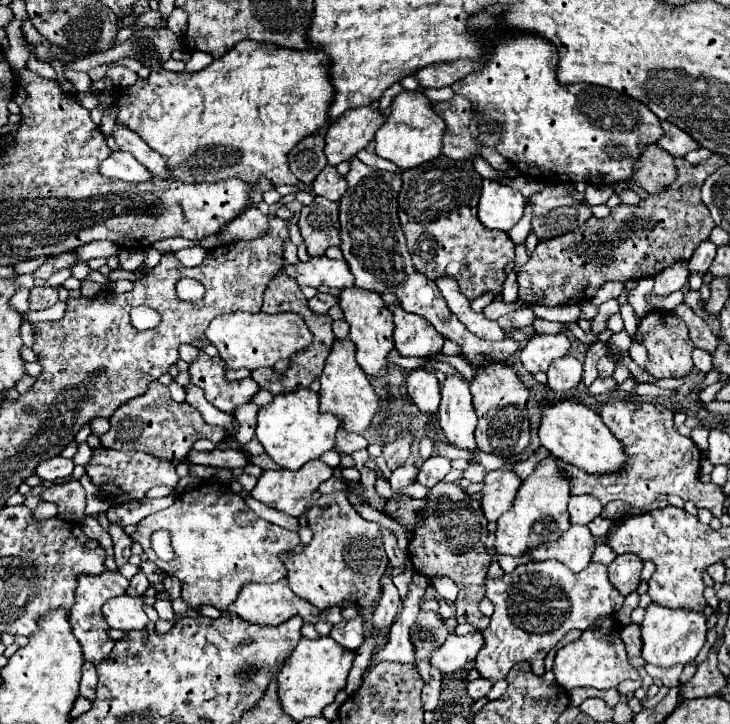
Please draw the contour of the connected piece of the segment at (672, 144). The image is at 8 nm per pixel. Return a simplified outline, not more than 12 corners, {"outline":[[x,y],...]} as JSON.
{"outline":[[670,122],[656,144],[672,156],[686,156],[698,148],[692,136]]}

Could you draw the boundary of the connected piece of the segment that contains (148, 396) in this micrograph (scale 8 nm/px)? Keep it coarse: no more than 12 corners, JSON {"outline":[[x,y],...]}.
{"outline":[[156,380],[122,404],[100,438],[104,448],[186,460],[192,444],[218,444],[190,404]]}

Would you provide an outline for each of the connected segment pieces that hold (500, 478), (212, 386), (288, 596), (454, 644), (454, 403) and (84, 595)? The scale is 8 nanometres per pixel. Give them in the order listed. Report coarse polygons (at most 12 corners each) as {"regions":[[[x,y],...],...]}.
{"regions":[[[514,470],[488,472],[484,516],[494,522],[512,508],[520,488]],[[220,356],[190,364],[192,384],[224,412],[250,402],[252,378],[228,382]],[[288,580],[246,584],[232,604],[242,620],[316,624],[320,610]],[[452,632],[430,662],[444,676],[462,670],[484,644],[480,632]],[[462,374],[446,376],[438,422],[450,444],[476,452],[476,412]],[[116,572],[80,576],[68,612],[84,660],[98,666],[114,640],[102,606],[126,594]]]}

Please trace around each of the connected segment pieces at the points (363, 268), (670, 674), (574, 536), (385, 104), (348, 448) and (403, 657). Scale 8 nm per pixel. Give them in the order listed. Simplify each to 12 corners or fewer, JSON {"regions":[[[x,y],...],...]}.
{"regions":[[[352,158],[340,250],[354,284],[398,296],[458,342],[472,366],[516,340],[476,338],[416,272],[396,198],[400,174]],[[646,666],[652,678],[662,680],[666,688],[680,686],[682,666],[656,668]],[[570,526],[556,542],[532,548],[532,562],[554,558],[572,572],[590,564],[594,536]],[[392,84],[378,100],[378,110],[386,112],[400,90],[400,84]],[[344,428],[336,434],[336,452],[352,456],[368,446],[362,436]],[[414,574],[402,614],[392,624],[386,646],[372,656],[414,664],[410,626],[418,616],[428,578]]]}

